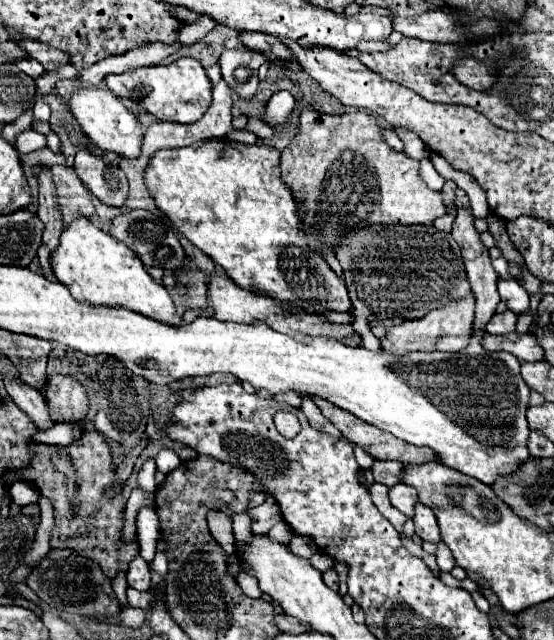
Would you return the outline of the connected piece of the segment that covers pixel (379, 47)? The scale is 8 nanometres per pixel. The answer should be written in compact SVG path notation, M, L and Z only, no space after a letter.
M365 42L365 44L359 44L357 50L359 52L387 52L387 48L391 48L393 44L389 42Z

